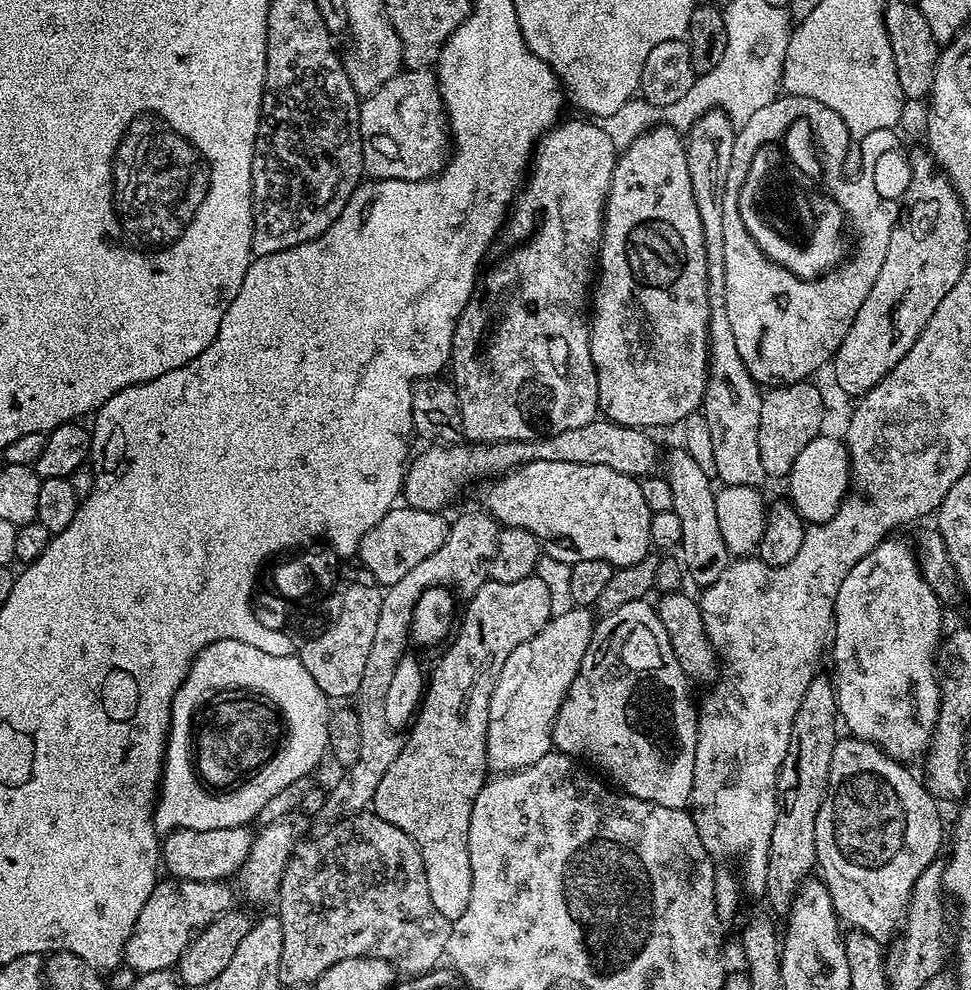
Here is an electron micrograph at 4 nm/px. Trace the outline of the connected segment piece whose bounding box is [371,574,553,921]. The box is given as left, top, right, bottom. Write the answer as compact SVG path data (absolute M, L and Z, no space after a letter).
M534 574L518 582L498 582L490 578L470 597L467 604L468 609L466 609L465 612L463 609L462 612L462 624L464 620L464 629L462 629L461 632L459 629L459 631L455 633L454 639L443 649L443 651L445 650L444 657L437 662L436 669L434 669L433 672L431 669L430 679L426 684L422 707L417 711L410 725L410 731L407 733L406 739L404 740L404 748L400 751L398 758L394 758L394 766L390 766L390 770L386 770L382 775L382 780L378 784L377 792L373 795L371 802L371 807L374 809L376 815L380 816L386 822L398 826L398 828L402 830L402 834L406 834L415 839L418 850L422 854L424 865L426 866L426 882L430 886L430 898L434 898L434 906L442 913L442 918L446 918L450 921L462 918L463 912L466 911L466 906L470 906L470 886L472 885L472 875L470 874L470 846L468 845L470 810L474 804L474 798L478 798L478 790L482 790L482 786L490 776L488 755L486 754L486 730L488 729L490 694L494 694L494 686L498 682L498 674L502 674L502 666L506 666L506 658L510 658L510 654L518 646L522 646L522 642L534 638L534 634L538 634L538 630L542 630L542 626L546 626L546 622L553 617L552 611L550 610L550 590L546 590L546 582L542 582Z

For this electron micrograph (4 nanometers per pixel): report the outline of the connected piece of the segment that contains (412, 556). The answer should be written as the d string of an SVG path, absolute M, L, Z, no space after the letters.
M394 506L371 530L366 534L360 543L358 560L364 563L364 568L369 572L371 579L380 586L390 586L400 581L404 575L410 574L418 562L426 562L434 550L446 542L449 521L443 520L440 512L427 512L407 506Z

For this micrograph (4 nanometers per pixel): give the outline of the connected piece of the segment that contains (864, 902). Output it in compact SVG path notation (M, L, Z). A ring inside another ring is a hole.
M848 734L837 739L830 758L828 793L818 806L818 822L814 822L816 868L819 879L830 890L836 915L845 925L870 934L875 940L888 942L899 931L907 917L914 882L926 866L937 863L940 847L946 844L946 828L940 817L941 805L923 783L916 781L911 767L891 760L869 740Z

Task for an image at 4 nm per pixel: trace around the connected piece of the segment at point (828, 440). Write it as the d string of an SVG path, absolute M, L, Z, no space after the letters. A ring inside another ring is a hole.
M827 434L815 436L810 446L806 446L802 454L798 454L798 462L794 462L791 472L786 477L786 483L789 496L787 499L805 522L821 524L823 520L829 520L839 510L849 491L847 488L850 488L847 447Z

